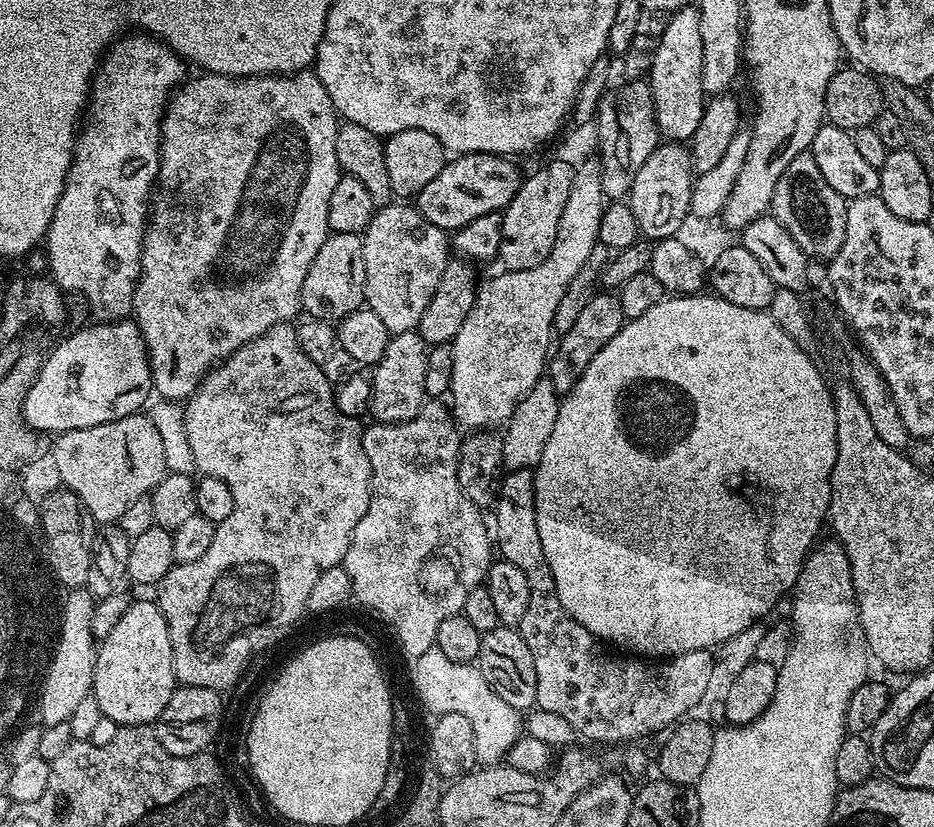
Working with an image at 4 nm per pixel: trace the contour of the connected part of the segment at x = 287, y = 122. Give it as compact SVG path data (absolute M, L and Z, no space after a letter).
M305 70L303 72L289 72L287 74L273 74L270 76L217 76L215 74L196 74L191 78L185 79L180 87L173 91L167 108L164 109L164 118L160 123L160 174L156 177L154 185L154 195L150 200L150 215L146 220L144 230L144 242L140 249L140 281L136 284L136 293L130 297L132 304L131 315L140 327L140 333L144 339L144 345L148 351L148 365L152 367L152 387L155 395L160 400L171 400L173 402L187 401L189 396L196 393L196 387L204 380L205 376L221 364L234 350L238 350L246 342L258 338L270 326L275 324L286 324L295 321L302 312L302 282L306 278L306 270L310 270L310 262L314 262L314 254L322 250L322 242L329 238L328 231L328 211L330 210L330 194L334 194L334 186L338 186L342 175L342 169L338 162L338 154L334 154L334 138L338 127L338 113L336 107L332 105L330 94L326 94L326 86L316 76L315 71Z

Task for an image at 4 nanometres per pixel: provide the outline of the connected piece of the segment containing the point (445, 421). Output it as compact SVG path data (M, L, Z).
M428 398L425 399L422 410L418 410L418 414L410 418L410 422L401 424L372 422L369 425L369 428L367 425L363 429L363 433L366 458L372 471L372 497L366 514L362 514L362 522L354 526L352 541L360 546L348 547L342 565L346 574L350 574L353 590L357 595L355 603L362 604L365 609L376 610L376 606L380 606L382 602L378 590L384 590L384 586L390 588L394 586L398 590L398 584L404 584L406 588L406 580L410 578L410 572L414 574L416 566L420 592L426 596L426 600L432 602L432 605L448 602L446 598L452 592L456 592L460 566L446 566L448 562L462 564L464 574L460 576L462 578L460 582L464 584L465 594L470 594L470 590L481 587L494 559L494 540L490 535L489 525L488 528L484 525L485 513L476 507L459 485L457 468L462 432L449 405L443 399Z

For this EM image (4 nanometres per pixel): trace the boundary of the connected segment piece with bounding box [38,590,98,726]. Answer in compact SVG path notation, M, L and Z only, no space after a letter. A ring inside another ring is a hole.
M78 590L80 606L74 606L72 602L76 598L76 591L68 592L64 599L66 616L63 619L64 636L56 656L56 663L52 665L52 675L49 677L47 687L44 688L45 696L38 701L40 708L41 725L67 724L70 714L74 714L78 702L86 698L92 691L92 679L94 678L94 662L96 661L97 637L90 630L90 618L94 598L87 590Z

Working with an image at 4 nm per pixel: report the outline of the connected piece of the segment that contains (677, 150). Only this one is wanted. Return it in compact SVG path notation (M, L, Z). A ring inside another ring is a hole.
M661 142L646 158L642 170L634 177L634 186L630 186L626 202L638 218L641 237L657 242L675 237L683 226L684 219L689 219L692 207L690 194L694 183L694 169L689 149L680 142Z

